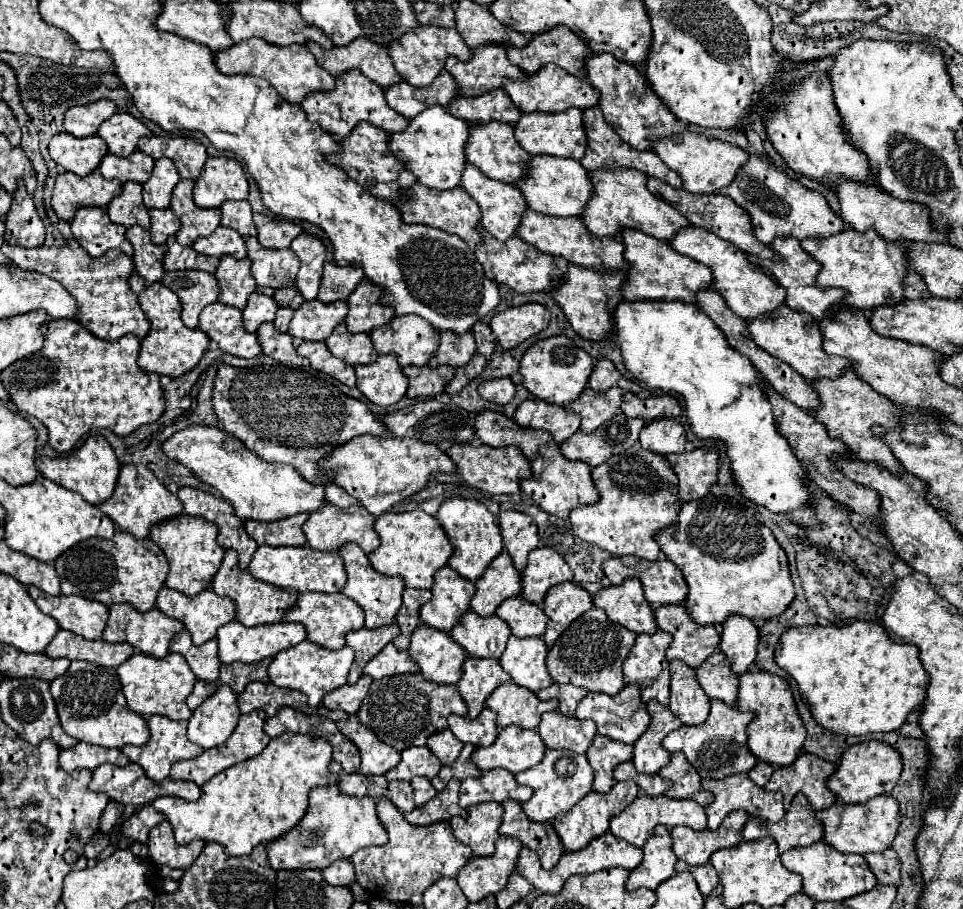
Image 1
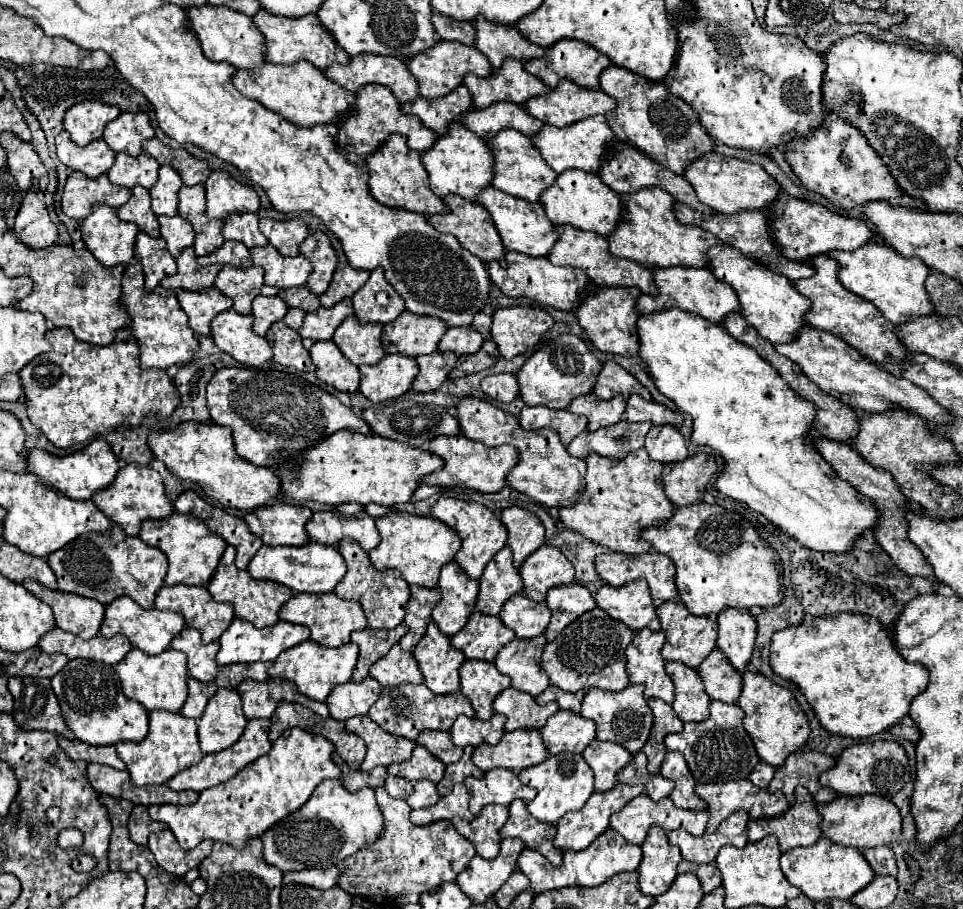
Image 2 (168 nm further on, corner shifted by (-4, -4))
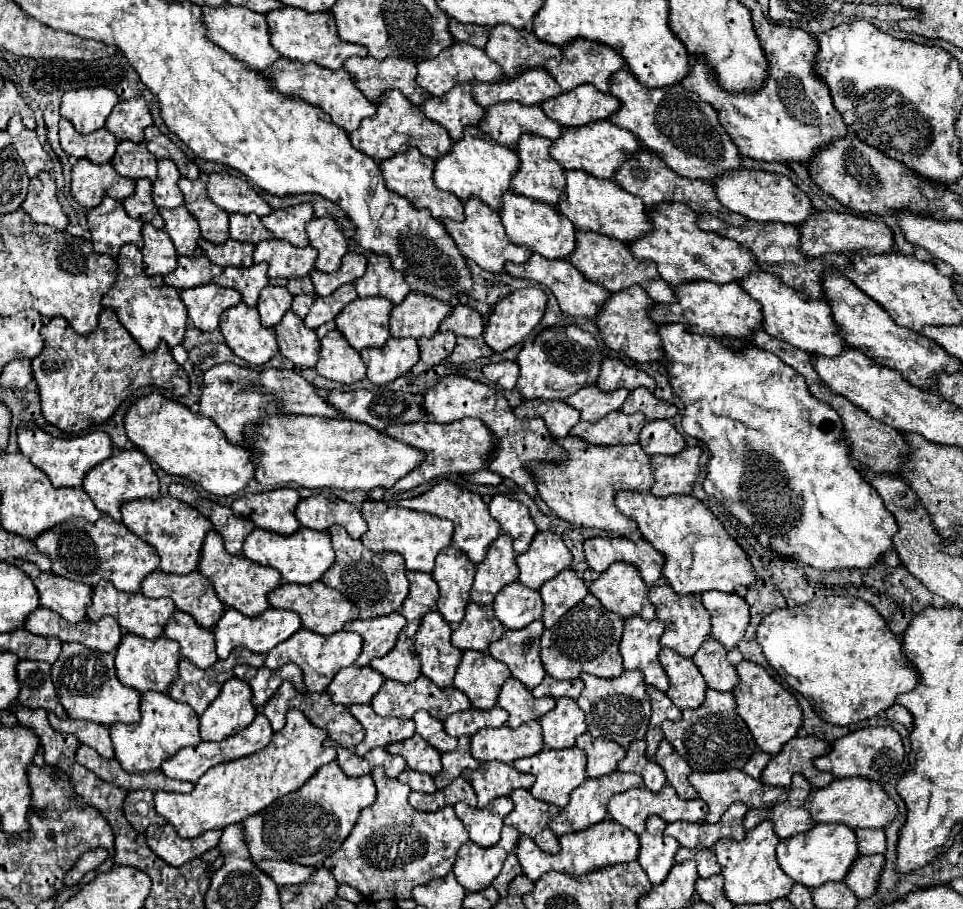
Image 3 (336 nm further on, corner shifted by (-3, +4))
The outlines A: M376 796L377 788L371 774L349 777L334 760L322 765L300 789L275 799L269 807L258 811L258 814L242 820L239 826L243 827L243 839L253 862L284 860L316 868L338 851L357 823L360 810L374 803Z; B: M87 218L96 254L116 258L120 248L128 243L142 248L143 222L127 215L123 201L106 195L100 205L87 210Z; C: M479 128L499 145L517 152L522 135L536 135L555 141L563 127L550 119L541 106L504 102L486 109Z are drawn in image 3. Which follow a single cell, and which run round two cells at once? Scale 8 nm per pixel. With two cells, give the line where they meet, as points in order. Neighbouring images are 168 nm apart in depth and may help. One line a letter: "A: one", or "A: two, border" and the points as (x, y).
A: one
B: one
C: one

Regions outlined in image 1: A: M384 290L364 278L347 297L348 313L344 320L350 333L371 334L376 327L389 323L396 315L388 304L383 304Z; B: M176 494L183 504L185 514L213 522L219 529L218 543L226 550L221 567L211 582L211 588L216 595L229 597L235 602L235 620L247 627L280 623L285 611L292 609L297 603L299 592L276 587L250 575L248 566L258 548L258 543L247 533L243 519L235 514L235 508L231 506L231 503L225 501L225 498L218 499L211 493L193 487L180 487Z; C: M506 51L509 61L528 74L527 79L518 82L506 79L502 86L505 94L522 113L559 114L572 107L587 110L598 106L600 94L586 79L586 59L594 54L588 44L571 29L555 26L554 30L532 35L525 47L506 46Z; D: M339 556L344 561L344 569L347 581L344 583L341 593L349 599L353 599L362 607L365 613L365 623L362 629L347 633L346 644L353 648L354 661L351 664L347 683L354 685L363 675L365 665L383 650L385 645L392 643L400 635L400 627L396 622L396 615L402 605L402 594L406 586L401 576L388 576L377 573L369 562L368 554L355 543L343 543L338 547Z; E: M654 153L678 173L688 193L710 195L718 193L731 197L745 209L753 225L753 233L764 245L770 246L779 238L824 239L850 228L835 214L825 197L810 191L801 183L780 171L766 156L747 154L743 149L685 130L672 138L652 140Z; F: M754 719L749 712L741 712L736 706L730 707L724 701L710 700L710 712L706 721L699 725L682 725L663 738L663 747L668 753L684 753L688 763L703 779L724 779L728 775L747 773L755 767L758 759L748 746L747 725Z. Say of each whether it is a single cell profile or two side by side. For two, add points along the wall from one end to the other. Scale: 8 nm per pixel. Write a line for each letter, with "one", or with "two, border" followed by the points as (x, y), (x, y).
A: one
B: two, border (226, 550), (228, 548), (232, 549), (237, 555), (237, 565), (247, 570)
C: two, border (528, 76), (551, 62), (575, 77), (585, 79)
D: two, border (395, 622), (376, 628), (363, 626)
E: two, border (750, 155), (734, 179), (727, 186), (716, 192)
F: one

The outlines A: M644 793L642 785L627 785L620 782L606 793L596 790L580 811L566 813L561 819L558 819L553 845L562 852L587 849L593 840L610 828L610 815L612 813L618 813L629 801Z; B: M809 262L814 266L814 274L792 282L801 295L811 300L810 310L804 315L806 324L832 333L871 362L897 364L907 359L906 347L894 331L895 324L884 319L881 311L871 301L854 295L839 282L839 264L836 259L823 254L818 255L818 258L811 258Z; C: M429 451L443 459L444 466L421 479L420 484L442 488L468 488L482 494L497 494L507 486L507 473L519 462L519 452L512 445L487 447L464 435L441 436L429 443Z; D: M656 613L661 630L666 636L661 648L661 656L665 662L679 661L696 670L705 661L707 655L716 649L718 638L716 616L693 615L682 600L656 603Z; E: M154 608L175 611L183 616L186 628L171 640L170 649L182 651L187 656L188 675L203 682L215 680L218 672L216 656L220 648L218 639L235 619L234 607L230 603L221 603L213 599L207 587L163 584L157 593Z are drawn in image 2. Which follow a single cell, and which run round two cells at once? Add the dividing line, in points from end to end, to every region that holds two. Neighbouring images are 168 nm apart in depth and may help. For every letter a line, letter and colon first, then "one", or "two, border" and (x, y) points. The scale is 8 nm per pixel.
A: one
B: one
C: one
D: one
E: two, border (186, 628), (194, 628), (200, 634), (200, 639), (204, 643), (212, 640), (217, 641)

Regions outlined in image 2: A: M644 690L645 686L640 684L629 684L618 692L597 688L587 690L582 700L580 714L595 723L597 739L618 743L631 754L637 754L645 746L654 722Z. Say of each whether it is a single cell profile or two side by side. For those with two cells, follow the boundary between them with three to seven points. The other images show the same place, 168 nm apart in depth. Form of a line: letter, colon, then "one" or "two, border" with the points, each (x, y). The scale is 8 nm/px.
A: one

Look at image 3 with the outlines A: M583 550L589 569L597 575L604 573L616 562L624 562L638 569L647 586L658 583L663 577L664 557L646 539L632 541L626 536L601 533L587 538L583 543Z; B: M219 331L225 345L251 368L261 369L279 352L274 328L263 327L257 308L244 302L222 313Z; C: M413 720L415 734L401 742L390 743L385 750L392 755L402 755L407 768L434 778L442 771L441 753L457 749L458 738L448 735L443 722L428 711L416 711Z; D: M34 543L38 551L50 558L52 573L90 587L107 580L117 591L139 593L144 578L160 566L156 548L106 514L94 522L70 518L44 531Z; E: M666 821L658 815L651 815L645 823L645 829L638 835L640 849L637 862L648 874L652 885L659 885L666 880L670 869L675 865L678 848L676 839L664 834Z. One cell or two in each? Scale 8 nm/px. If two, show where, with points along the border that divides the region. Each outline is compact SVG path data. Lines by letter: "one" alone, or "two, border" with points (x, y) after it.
A: one
B: one
C: two, border (415, 734), (419, 734), (440, 753)
D: one
E: one

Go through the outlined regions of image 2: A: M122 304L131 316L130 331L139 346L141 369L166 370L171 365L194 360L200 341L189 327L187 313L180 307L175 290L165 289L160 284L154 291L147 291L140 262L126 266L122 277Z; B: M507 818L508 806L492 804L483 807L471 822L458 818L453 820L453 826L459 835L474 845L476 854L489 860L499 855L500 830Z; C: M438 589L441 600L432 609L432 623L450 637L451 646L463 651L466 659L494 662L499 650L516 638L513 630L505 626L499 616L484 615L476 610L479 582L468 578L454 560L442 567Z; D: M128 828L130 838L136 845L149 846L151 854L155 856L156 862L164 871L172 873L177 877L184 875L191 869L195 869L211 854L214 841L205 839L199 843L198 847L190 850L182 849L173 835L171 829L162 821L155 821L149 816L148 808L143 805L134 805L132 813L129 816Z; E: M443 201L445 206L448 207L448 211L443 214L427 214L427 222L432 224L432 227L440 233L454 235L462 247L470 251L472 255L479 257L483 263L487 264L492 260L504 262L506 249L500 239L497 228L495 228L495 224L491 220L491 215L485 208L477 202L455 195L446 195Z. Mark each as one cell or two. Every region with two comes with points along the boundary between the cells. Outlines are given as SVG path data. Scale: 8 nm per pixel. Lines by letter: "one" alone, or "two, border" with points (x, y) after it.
A: one
B: one
C: two, border (475, 610), (469, 615), (464, 625), (450, 637)
D: two, border (167, 828), (154, 831), (147, 838), (148, 845)
E: one

